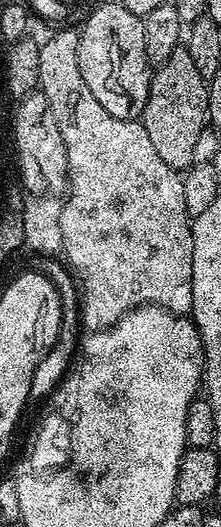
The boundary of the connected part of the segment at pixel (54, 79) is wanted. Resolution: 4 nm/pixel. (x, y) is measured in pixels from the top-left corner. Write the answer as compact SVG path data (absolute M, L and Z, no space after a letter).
M74 29L60 30L53 38L43 40L39 47L38 56L39 74L38 90L46 96L49 101L49 111L54 112L54 120L62 132L62 140L66 148L66 160L68 161L68 189L60 207L60 226L62 234L62 254L68 257L68 262L72 265L72 270L76 273L76 278L80 281L80 290L84 293L84 322L89 327L89 331L107 330L114 325L123 314L138 306L160 306L171 314L181 316L187 315L192 308L192 222L186 208L186 200L183 199L184 179L177 171L170 168L170 164L162 164L162 159L158 157L154 144L150 144L150 136L146 136L146 128L143 121L133 120L127 122L118 116L110 116L102 104L90 92L90 87L86 80L82 80L82 68L78 64L78 48L80 47L80 35Z

